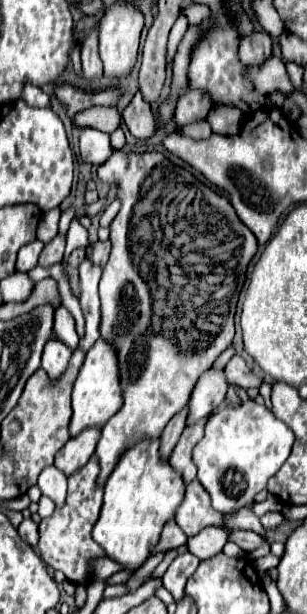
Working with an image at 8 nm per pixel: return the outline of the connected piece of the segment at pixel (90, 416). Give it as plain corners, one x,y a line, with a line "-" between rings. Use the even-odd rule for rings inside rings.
103,337
95,341
95,345
87,351
85,363
77,375
73,387
73,417
71,417
71,435
83,431
83,427
103,427
113,413
117,413
123,405
123,389
119,377
119,359
117,349
113,349

